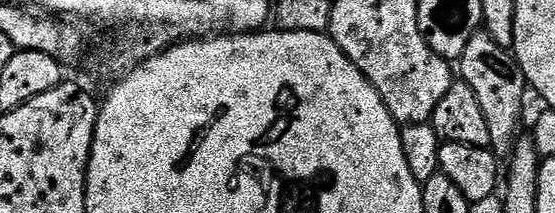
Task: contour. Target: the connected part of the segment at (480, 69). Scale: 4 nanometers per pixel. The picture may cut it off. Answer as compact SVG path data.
M480 32L465 44L465 52L457 60L458 77L477 96L481 113L485 116L485 124L489 128L490 149L495 151L496 158L503 160L515 149L520 137L519 117L523 114L523 97L529 94L527 79L523 76L523 69L515 61L511 50L501 48L493 36Z

